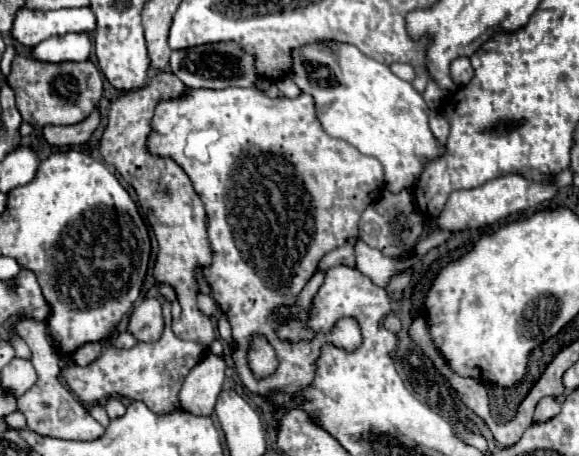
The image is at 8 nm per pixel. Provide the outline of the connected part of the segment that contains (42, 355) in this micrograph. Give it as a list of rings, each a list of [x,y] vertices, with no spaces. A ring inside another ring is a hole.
[[[18,316],[16,322],[16,332],[20,338],[30,346],[32,350],[32,364],[38,372],[38,382],[18,396],[18,410],[26,416],[26,424],[32,432],[40,436],[50,436],[50,438],[62,438],[62,440],[98,440],[102,436],[104,426],[100,426],[88,412],[86,408],[60,384],[60,358],[54,350],[54,346],[48,342],[46,336],[46,324],[40,320],[30,320],[30,316]]]

